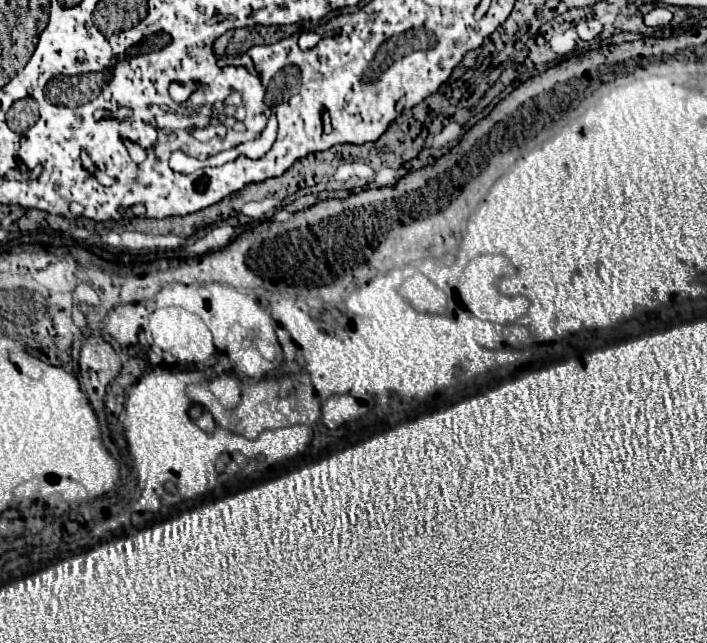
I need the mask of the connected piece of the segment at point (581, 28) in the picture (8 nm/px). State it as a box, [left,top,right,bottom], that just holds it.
[577,19,603,41]

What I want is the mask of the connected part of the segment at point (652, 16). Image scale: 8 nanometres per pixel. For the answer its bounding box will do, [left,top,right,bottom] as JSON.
[645,7,673,27]

